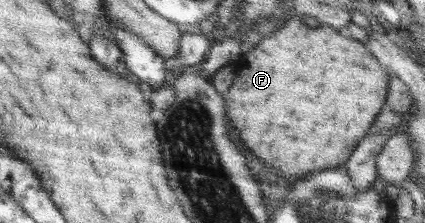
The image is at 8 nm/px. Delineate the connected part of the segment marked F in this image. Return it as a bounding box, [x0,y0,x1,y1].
[224,16,391,184]

